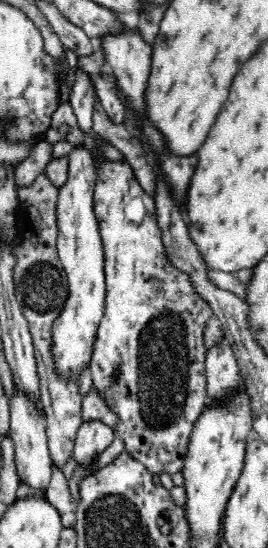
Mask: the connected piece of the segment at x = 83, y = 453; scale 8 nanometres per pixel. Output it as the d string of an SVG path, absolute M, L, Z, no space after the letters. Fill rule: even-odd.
M100 421L83 423L76 435L73 449L76 468L79 467L86 471L86 475L80 481L95 474L100 469L98 457L110 447L110 443L114 441L115 437L113 429Z

